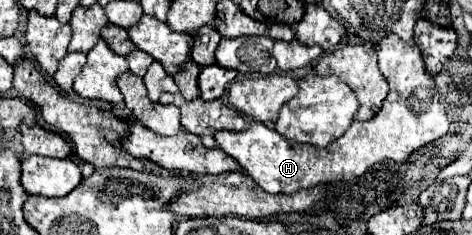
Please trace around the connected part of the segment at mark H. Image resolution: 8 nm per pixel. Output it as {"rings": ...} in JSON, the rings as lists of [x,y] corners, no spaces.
{"rings":[[[396,36],[384,38],[376,46],[378,66],[390,84],[390,92],[382,102],[378,114],[364,122],[354,122],[346,136],[332,142],[328,148],[292,144],[280,138],[276,130],[262,122],[252,122],[246,132],[220,132],[216,134],[218,146],[230,154],[242,170],[254,178],[258,186],[266,192],[290,194],[302,188],[312,188],[318,184],[332,184],[340,180],[354,180],[362,176],[370,166],[384,160],[404,162],[420,146],[442,138],[442,112],[440,96],[436,94],[434,80],[424,70],[420,50],[416,46],[404,44]]]}

